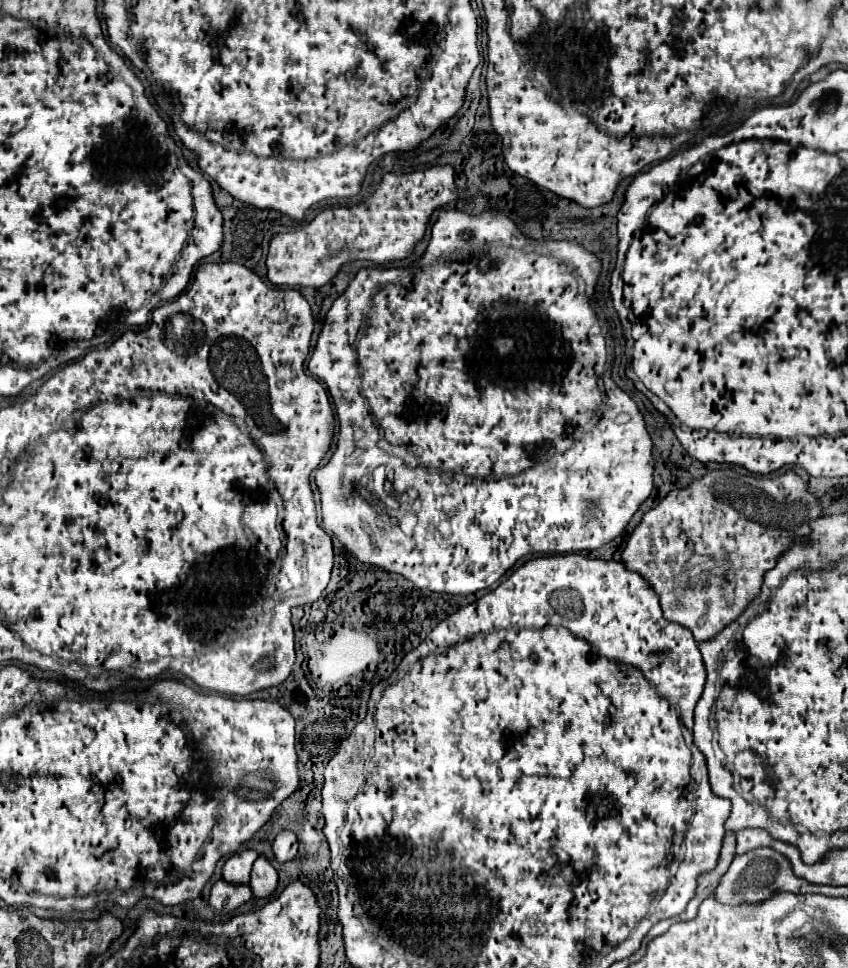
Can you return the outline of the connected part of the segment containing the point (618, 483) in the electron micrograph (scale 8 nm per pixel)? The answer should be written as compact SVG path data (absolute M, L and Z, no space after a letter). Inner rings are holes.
M458 210L440 212L438 220L432 226L430 244L426 250L426 256L438 256L438 260L434 260L430 264L426 262L426 266L424 266L424 262L416 262L414 266L408 268L412 274L404 274L404 278L398 278L401 269L397 267L360 268L358 274L354 276L354 280L344 290L344 294L340 294L336 298L336 302L332 304L332 308L328 310L328 314L324 318L324 328L318 336L316 348L308 360L310 374L318 376L318 380L322 380L326 384L328 392L332 394L336 418L340 424L336 450L330 456L328 464L318 468L316 476L314 476L314 482L320 490L320 502L322 502L322 526L328 534L336 536L340 540L340 544L356 560L370 564L370 566L376 566L376 568L382 568L386 572L400 574L420 590L438 592L438 594L474 594L474 592L490 588L494 582L498 582L500 576L508 568L512 568L516 560L520 560L526 554L568 554L568 552L580 552L580 550L596 550L596 548L608 544L610 540L614 540L624 530L624 526L630 522L632 514L638 510L638 506L652 492L652 478L654 478L652 446L654 444L648 434L648 426L640 414L640 408L624 390L620 390L616 386L616 382L612 380L612 376L608 372L606 372L606 392L604 392L604 384L602 384L602 372L608 362L608 352L606 352L608 346L606 346L606 338L602 334L602 326L598 324L598 316L592 308L592 298L588 296L588 294L594 294L596 280L602 270L602 260L596 254L588 252L582 244L572 244L572 242L556 242L556 258L550 254L538 254L536 250L532 250L532 242L528 242L528 246L514 248L512 240L514 234L520 236L520 228L516 226L516 222L512 218L508 218L506 212L500 212L500 210L484 210L482 214L464 214ZM503 238L506 242L505 246L498 244L503 241ZM464 242L480 242L484 246L464 244ZM570 268L580 270L580 274L584 274L584 282L588 282L588 286L586 286L588 294L584 294L580 290L582 280L578 274L570 272ZM352 342L358 352L360 376L356 370L356 352L352 350ZM364 398L368 400L370 412L372 412L374 420L378 422L378 428L382 430L382 438L386 442L408 446L418 456L418 464L422 464L424 468L434 468L434 470L442 472L442 474L434 472L428 478L430 488L428 488L428 494L422 494L422 508L417 513L418 520L414 528L414 536L406 536L402 530L392 528L392 526L398 526L398 522L396 524L390 522L390 516L386 514L384 506L380 506L378 498L374 498L374 494L372 494L372 488L370 488L372 470L380 464L394 466L394 460L392 460L392 456L388 456L386 452L382 452L376 446L376 440L380 436L378 436L376 424L372 422L372 416L368 414L368 404L364 402ZM584 430L590 430L590 432L582 440L576 442L576 438L580 438L580 434L584 434ZM382 518L388 520L386 526L380 526Z

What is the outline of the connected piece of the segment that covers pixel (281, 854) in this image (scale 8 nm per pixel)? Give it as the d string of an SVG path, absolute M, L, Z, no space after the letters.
M282 830L276 836L272 848L274 848L274 854L276 854L278 862L288 862L298 852L298 838L296 838L296 834L292 830Z

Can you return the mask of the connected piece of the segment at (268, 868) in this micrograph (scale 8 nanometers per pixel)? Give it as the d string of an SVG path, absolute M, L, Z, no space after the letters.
M260 854L252 866L252 878L250 878L252 894L258 898L270 896L276 890L276 884L278 884L278 872L270 864L270 860Z

